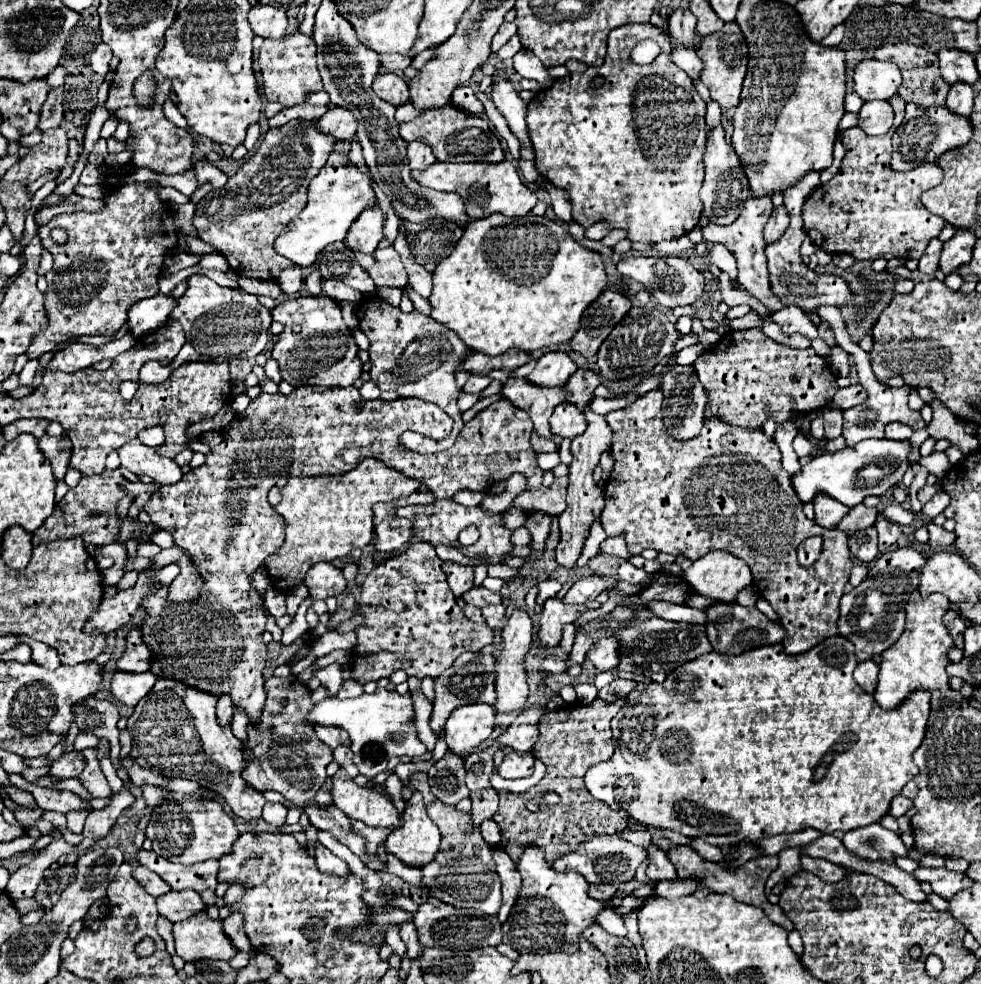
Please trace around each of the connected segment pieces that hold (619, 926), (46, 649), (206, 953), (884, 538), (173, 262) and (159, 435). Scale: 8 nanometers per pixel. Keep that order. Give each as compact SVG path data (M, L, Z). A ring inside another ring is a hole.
M605 908L596 919L597 923L602 926L609 934L619 938L624 938L627 935L627 929L624 925L624 920L618 916L611 908Z
M19 637L19 639L25 641L33 649L33 663L39 663L41 667L47 667L47 669L57 669L61 665L55 649L51 649L49 645L43 645L43 643L33 641L29 637Z
M205 911L187 921L173 923L173 939L177 955L183 961L229 961L237 953L221 929L221 919L213 921Z
M877 517L875 529L879 531L879 551L885 553L893 543L897 543L897 539L901 537L901 529L899 525L887 521L885 517Z
M175 253L175 255L167 255L165 259L165 271L169 273L177 273L185 267L197 265L199 263L199 255L187 255L187 253Z
M157 425L157 427L149 427L149 429L143 429L137 437L143 445L151 445L151 447L161 447L165 443L165 435L163 435L163 427Z

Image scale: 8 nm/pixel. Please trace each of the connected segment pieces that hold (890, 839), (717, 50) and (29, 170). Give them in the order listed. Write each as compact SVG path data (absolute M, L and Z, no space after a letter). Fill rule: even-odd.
M871 823L867 827L847 831L841 835L841 841L851 853L855 853L857 857L869 859L869 861L893 863L895 857L907 855L907 847L903 845L901 837L881 827L879 823L875 825Z
M735 21L725 23L723 29L717 33L711 33L701 39L697 45L697 55L703 61L703 71L701 71L701 81L709 87L711 99L717 101L723 109L731 109L739 105L739 95L747 71L747 41Z
M57 127L57 129L47 129L43 133L43 139L39 145L31 147L31 151L19 159L5 175L1 185L9 185L9 183L33 183L39 177L57 171L65 165L65 157L67 157L67 133L65 129Z

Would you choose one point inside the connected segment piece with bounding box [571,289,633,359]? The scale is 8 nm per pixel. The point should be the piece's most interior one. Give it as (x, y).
(596, 322)

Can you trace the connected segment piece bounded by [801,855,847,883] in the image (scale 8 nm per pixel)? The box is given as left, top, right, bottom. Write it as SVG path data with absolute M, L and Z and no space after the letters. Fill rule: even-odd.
M801 857L801 867L817 877L821 877L823 881L827 883L837 883L839 879L843 879L843 875L847 875L845 867L839 867L839 865L833 865L825 859L813 859L813 857Z

